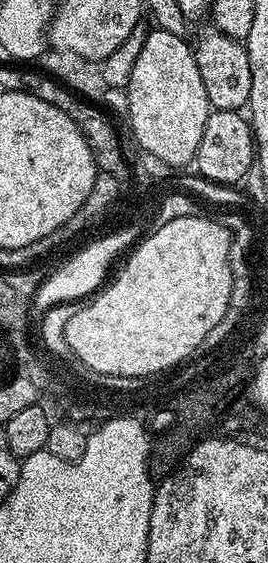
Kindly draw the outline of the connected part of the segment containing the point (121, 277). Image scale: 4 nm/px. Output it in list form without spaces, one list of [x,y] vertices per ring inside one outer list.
[[[199,213],[192,216],[176,217],[175,220],[168,221],[162,226],[155,226],[155,231],[150,236],[143,238],[129,252],[126,264],[122,267],[122,272],[118,276],[109,280],[105,289],[99,290],[85,305],[82,305],[66,327],[66,341],[69,347],[69,354],[80,360],[83,365],[90,367],[98,375],[123,375],[124,377],[136,377],[137,375],[160,375],[177,368],[186,363],[188,358],[201,345],[205,337],[224,317],[225,311],[229,307],[230,294],[236,289],[236,282],[233,273],[229,269],[229,249],[230,234],[226,227],[217,218],[205,219],[205,214]]]

